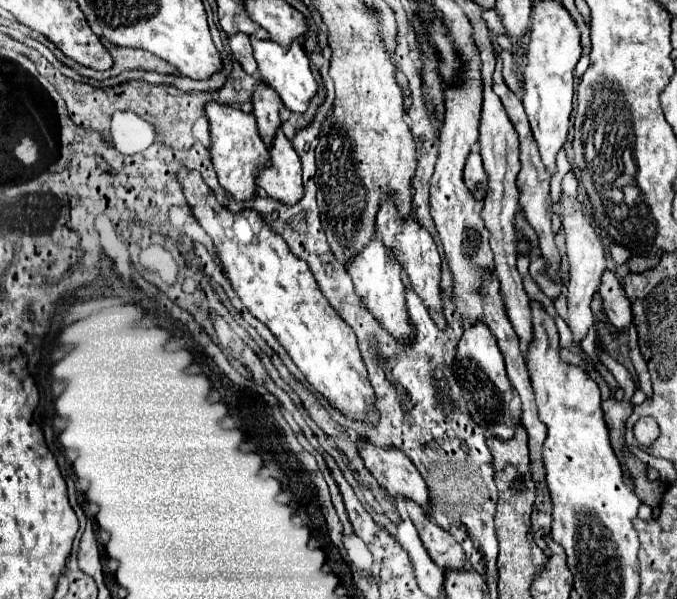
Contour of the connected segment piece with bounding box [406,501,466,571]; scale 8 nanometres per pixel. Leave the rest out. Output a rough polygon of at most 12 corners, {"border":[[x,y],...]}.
{"border":[[414,501],[406,509],[430,559],[442,571],[462,571],[466,557]]}

